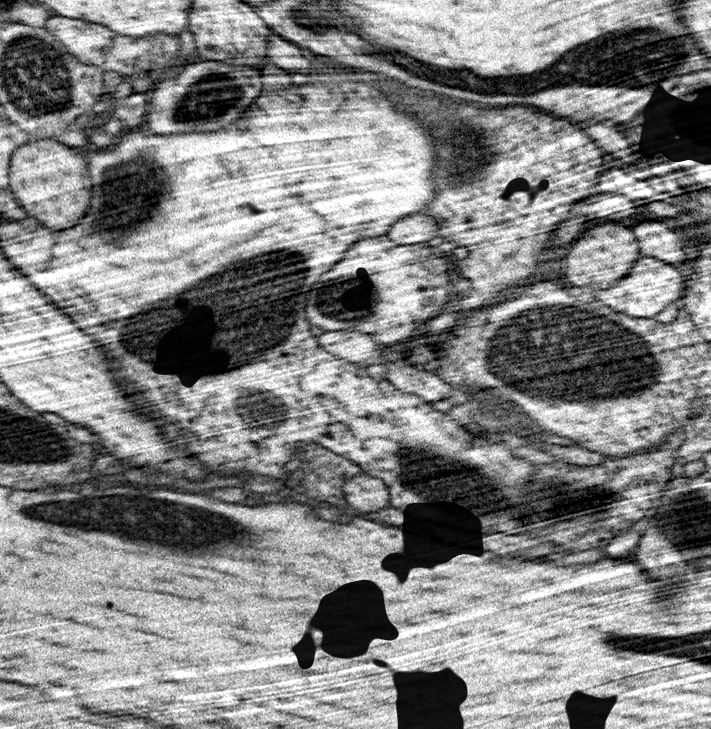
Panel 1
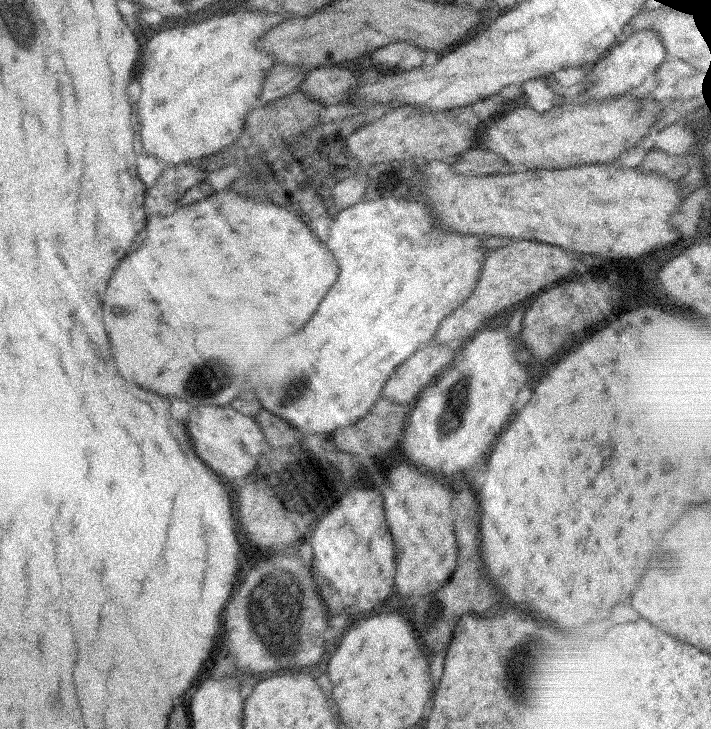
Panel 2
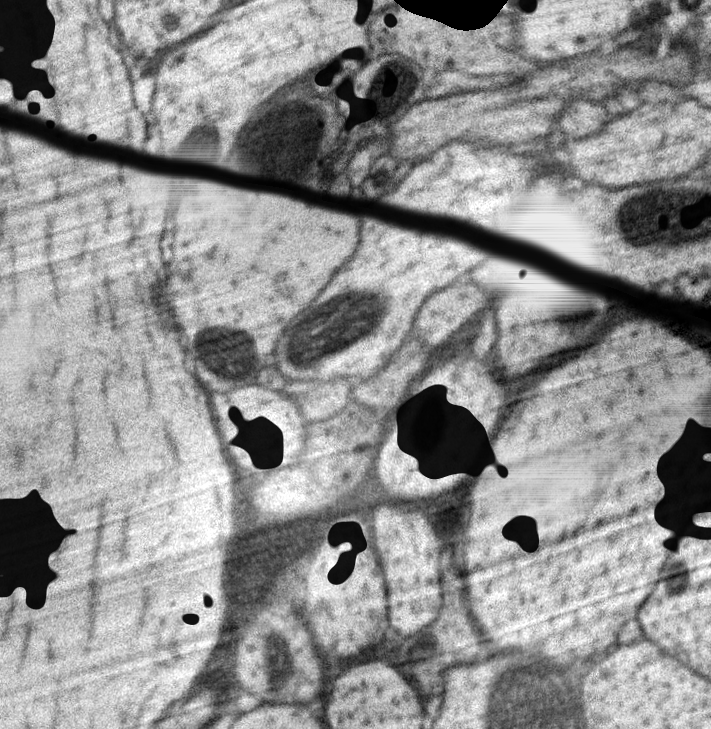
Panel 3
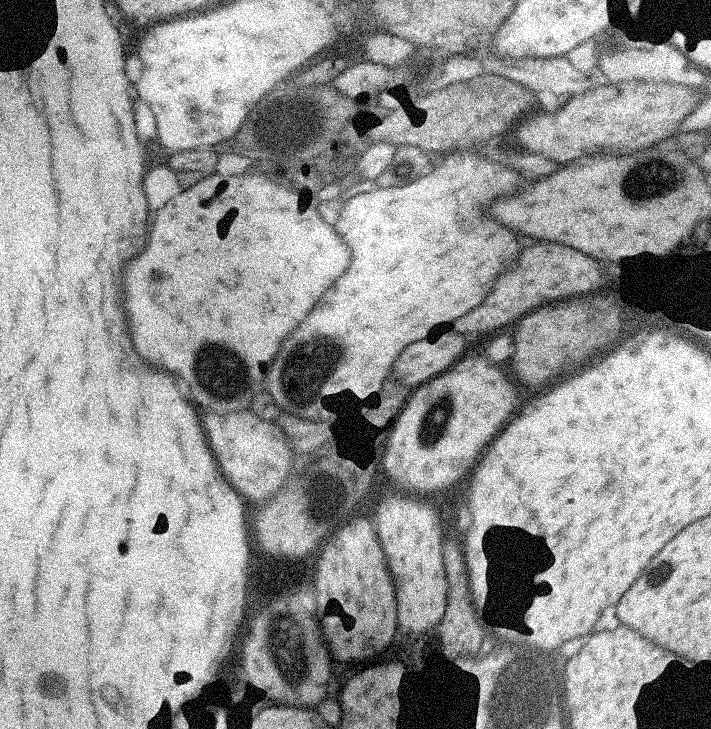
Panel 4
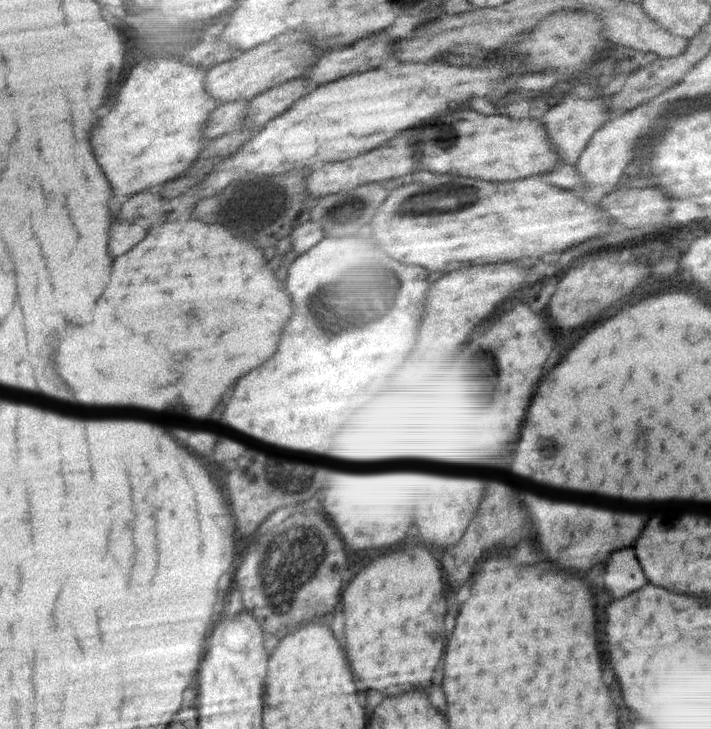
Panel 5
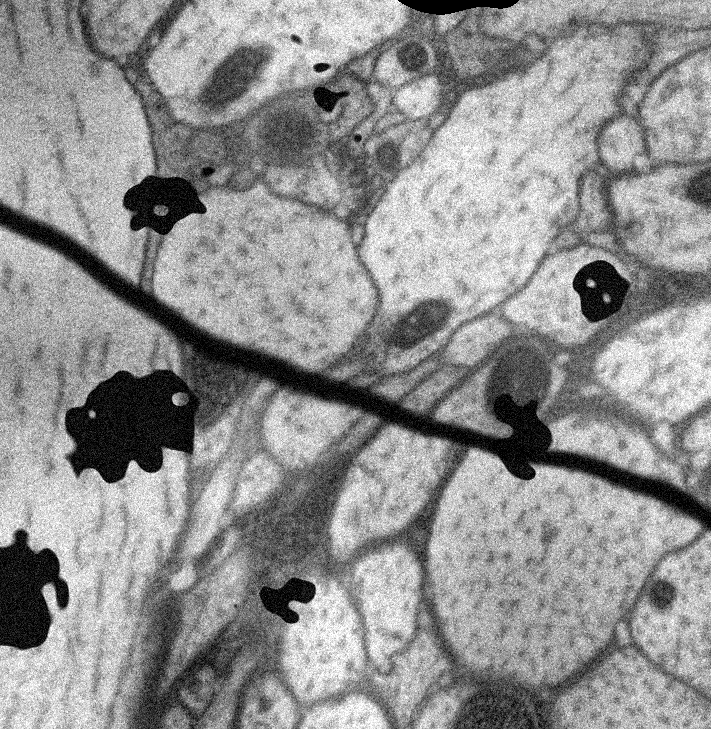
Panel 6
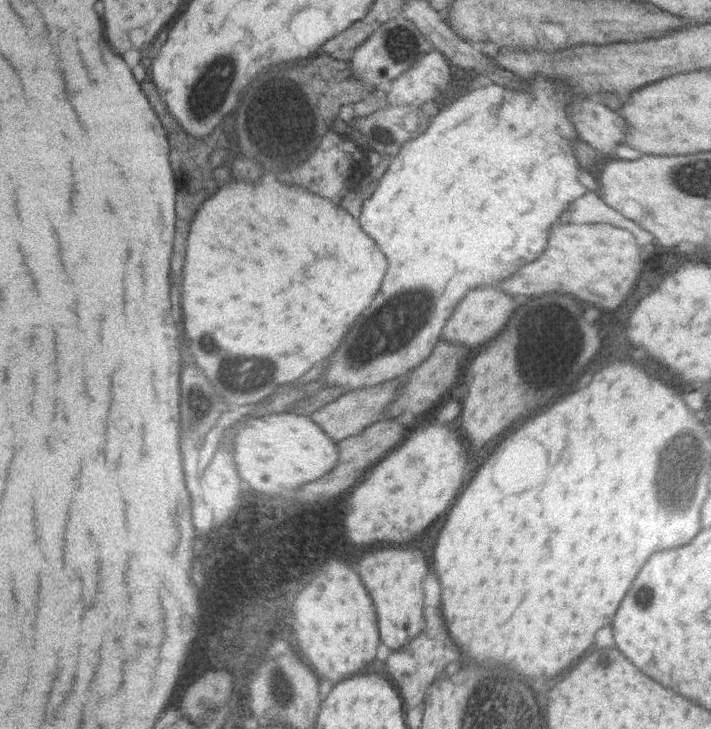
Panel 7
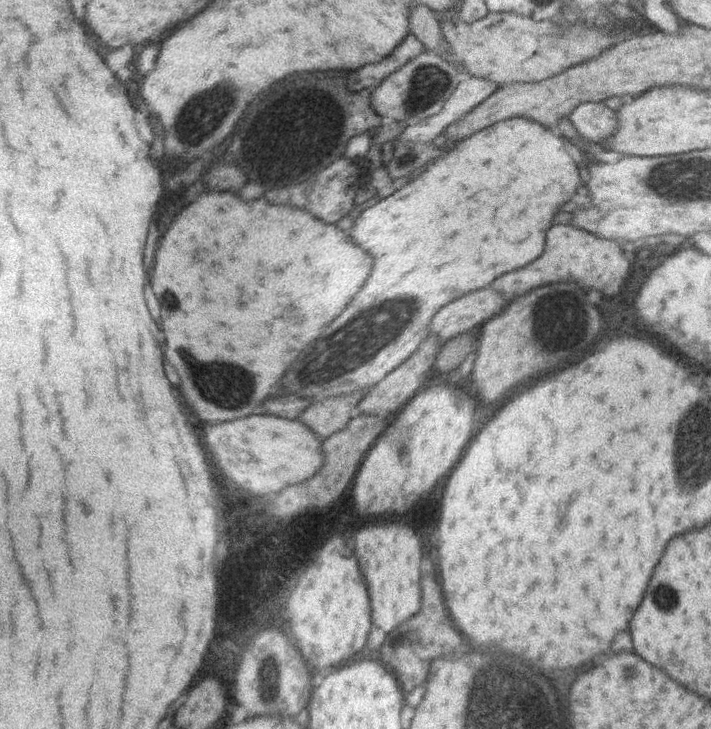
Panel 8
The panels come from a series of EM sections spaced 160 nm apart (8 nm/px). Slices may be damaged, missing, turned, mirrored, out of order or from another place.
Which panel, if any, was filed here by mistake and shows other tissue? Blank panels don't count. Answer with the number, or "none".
1

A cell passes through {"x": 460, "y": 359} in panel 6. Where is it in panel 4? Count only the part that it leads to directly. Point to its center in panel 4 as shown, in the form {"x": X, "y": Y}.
{"x": 420, "y": 362}

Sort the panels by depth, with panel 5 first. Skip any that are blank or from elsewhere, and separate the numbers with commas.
5, 2, 4, 3, 8, 7, 6

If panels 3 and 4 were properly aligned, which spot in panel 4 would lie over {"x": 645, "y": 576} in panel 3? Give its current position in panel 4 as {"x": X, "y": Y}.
{"x": 624, "y": 579}

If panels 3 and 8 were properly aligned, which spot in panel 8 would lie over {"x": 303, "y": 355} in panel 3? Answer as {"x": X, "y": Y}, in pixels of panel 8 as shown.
{"x": 297, "y": 390}

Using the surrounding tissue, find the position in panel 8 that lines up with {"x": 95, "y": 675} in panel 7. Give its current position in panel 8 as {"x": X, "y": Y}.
{"x": 107, "y": 667}

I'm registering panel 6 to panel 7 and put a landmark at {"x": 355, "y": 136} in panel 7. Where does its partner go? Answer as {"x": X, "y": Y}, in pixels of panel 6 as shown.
{"x": 360, "y": 157}

